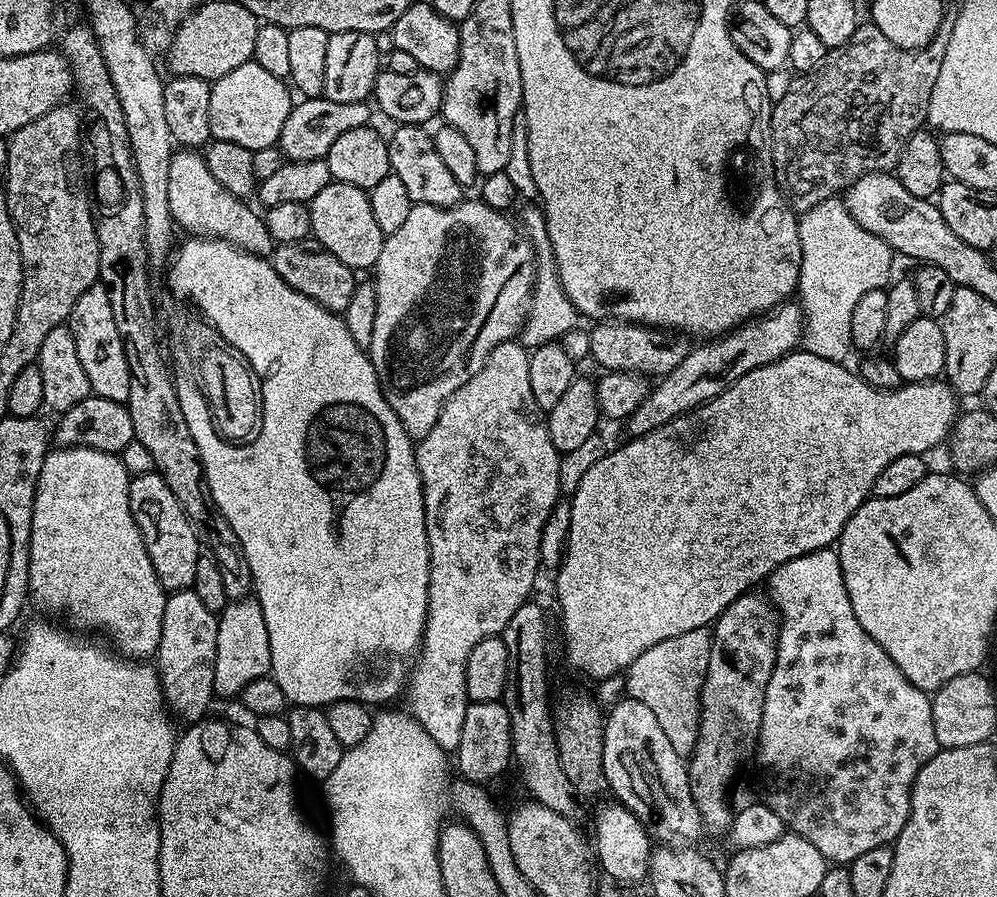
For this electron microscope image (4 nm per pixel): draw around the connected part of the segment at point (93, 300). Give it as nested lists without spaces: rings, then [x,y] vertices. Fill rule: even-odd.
[[[99,282],[92,284],[90,290],[86,290],[78,302],[74,302],[74,310],[68,315],[66,323],[76,339],[82,370],[86,370],[86,378],[90,378],[91,395],[127,404],[130,398],[130,366],[126,362],[122,338],[118,338],[118,325],[114,323],[106,286]]]

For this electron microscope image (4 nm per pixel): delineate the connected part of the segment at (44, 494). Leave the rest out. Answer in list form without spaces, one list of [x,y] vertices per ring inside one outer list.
[[[56,446],[46,454],[34,494],[28,591],[38,607],[68,616],[73,629],[105,632],[112,639],[111,647],[121,657],[144,662],[155,657],[160,645],[162,614],[168,596],[162,582],[158,582],[158,574],[154,574],[154,562],[146,554],[146,542],[142,542],[142,534],[132,517],[129,479],[126,466],[122,466],[119,455],[114,452]]]

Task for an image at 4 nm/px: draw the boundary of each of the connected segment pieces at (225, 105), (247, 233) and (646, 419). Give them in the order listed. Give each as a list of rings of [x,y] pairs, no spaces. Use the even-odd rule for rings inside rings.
[[[249,62],[238,66],[238,70],[230,70],[230,74],[211,81],[211,85],[212,140],[235,142],[237,146],[246,146],[246,150],[252,153],[273,147],[279,141],[282,126],[286,126],[286,118],[294,103],[293,93],[285,81],[274,78],[274,74],[262,70],[262,66]]]
[[[196,150],[173,151],[170,162],[170,182],[168,186],[168,197],[170,198],[170,214],[177,225],[180,224],[192,236],[202,236],[214,240],[225,240],[236,248],[247,252],[254,252],[257,256],[271,257],[274,241],[270,238],[270,230],[266,230],[264,217],[258,211],[251,208],[251,203],[238,199],[230,190],[226,190],[214,179],[214,174],[206,166],[203,155]]]
[[[785,302],[779,304],[771,312],[765,312],[764,315],[756,317],[755,320],[749,320],[747,324],[733,328],[732,331],[726,332],[722,336],[697,343],[700,345],[697,348],[695,345],[686,354],[686,358],[682,358],[682,362],[678,362],[678,366],[674,370],[670,370],[668,376],[655,381],[654,387],[642,402],[642,406],[638,406],[638,410],[634,410],[634,414],[628,417],[626,427],[629,428],[629,433],[632,436],[645,436],[650,434],[650,430],[658,430],[658,426],[694,410],[699,404],[713,400],[718,394],[722,394],[722,390],[726,390],[734,382],[738,382],[738,378],[742,378],[742,374],[750,374],[750,370],[758,370],[758,366],[766,366],[778,358],[787,356],[800,344],[800,335],[803,333],[804,312],[800,309],[799,303]]]

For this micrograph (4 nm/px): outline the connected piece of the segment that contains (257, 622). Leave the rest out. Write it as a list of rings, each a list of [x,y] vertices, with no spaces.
[[[254,598],[229,602],[218,616],[218,650],[214,662],[214,690],[216,696],[239,697],[240,691],[250,682],[269,675],[270,634],[266,634],[266,618],[262,618],[262,606]]]

